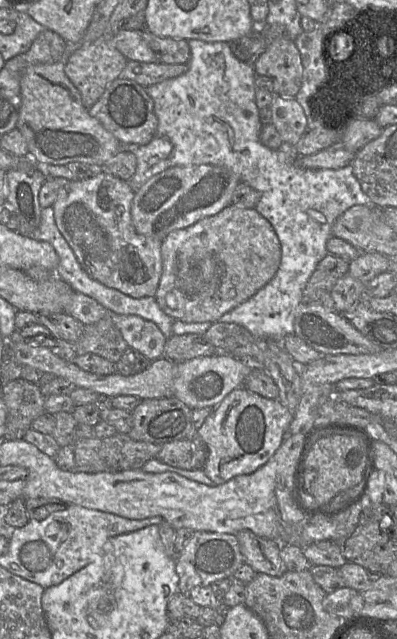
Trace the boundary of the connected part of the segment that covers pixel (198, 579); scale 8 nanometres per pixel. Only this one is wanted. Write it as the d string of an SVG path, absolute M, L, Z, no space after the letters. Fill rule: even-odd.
M194 531L192 538L185 545L184 549L177 554L175 570L179 577L178 591L188 595L194 587L210 587L210 585L223 578L231 578L233 573L244 564L240 552L237 537L234 534L214 533L206 531Z

